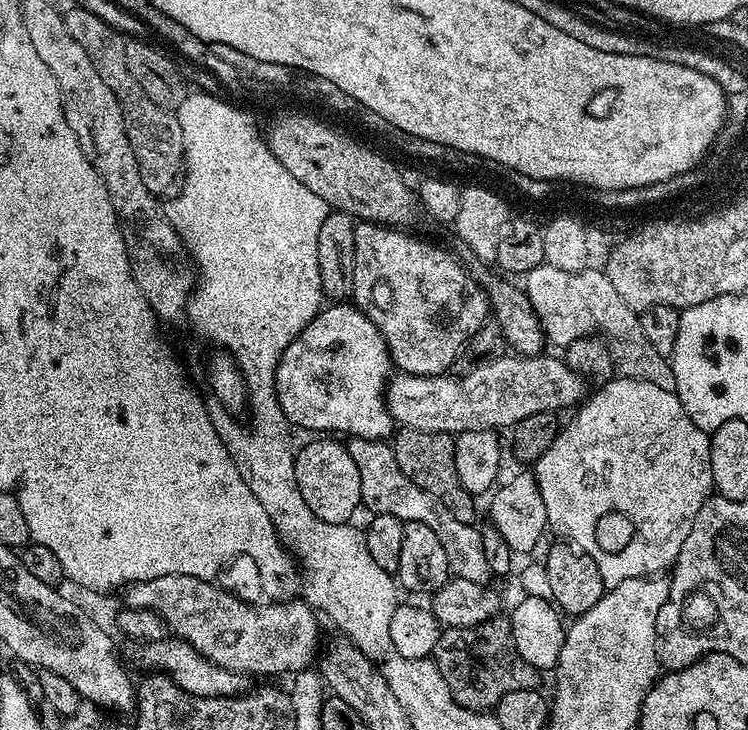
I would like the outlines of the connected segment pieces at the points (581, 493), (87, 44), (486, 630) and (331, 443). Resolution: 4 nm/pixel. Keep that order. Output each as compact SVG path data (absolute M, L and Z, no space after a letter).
M617 375L611 380L603 381L596 393L589 395L579 405L576 417L565 423L554 438L554 442L534 464L534 475L540 484L542 499L546 504L548 528L556 531L561 541L571 542L579 551L585 552L598 566L598 574L602 574L605 589L618 586L627 580L639 576L659 576L665 570L671 569L676 563L678 554L682 550L682 542L686 542L686 534L690 534L690 526L694 526L694 518L698 518L698 510L702 510L708 497L713 495L712 467L710 466L710 446L712 445L709 433L698 430L694 422L690 422L690 414L682 406L675 391L662 390L650 381L639 380L634 377Z
M72 8L64 12L64 21L66 30L70 30L70 38L74 38L74 42L79 42L82 50L86 50L90 62L94 62L94 70L98 70L102 82L114 90L114 98L118 98L122 106L126 134L130 138L134 158L138 158L138 174L142 174L146 190L157 198L177 196L184 171L184 139L175 111L158 106L158 102L150 102L146 90L134 82L134 74L130 74L126 67L125 37L120 37L102 17L95 16L88 8Z
M500 614L478 626L443 629L432 659L450 688L451 696L463 708L472 711L495 709L498 701L511 691L541 685L539 669L530 667L524 660L516 660L511 619Z
M322 436L309 440L312 441L301 449L299 447L295 458L295 478L302 498L305 499L306 506L327 524L347 524L363 503L358 466L355 465L354 458L351 458L347 445L336 441L339 439Z

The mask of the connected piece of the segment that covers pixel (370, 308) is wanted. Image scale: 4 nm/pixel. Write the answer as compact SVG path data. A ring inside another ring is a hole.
M360 222L354 234L354 282L352 300L382 334L391 354L393 365L412 376L441 376L452 367L462 346L487 323L490 305L485 289L475 277L444 248L408 236L407 231L382 224Z

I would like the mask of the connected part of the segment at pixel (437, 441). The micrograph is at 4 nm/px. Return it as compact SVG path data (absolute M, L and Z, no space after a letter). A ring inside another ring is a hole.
M400 428L395 433L390 447L398 462L398 470L402 470L402 474L406 474L406 478L410 478L410 482L414 482L414 486L426 490L426 494L430 494L430 498L434 498L439 504L446 506L446 510L450 510L450 514L454 514L454 518L458 518L458 522L466 522L470 525L477 523L477 501L465 490L462 482L458 482L458 474L454 470L456 442L453 433L426 434L426 430Z

